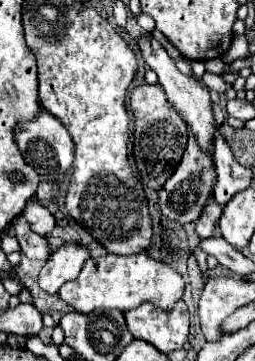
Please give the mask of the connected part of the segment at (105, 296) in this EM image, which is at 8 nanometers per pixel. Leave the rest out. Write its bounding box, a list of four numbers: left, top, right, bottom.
[58,255,184,313]

